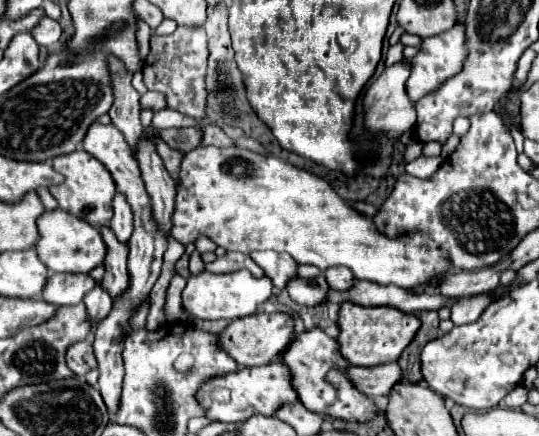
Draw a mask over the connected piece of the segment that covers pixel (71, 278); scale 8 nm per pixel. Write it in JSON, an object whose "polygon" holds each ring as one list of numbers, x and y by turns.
{"polygon":[[54,273,48,277,42,299,56,307,78,305,82,303,84,295,94,287,96,287,96,281,88,273,70,273,70,275]]}

